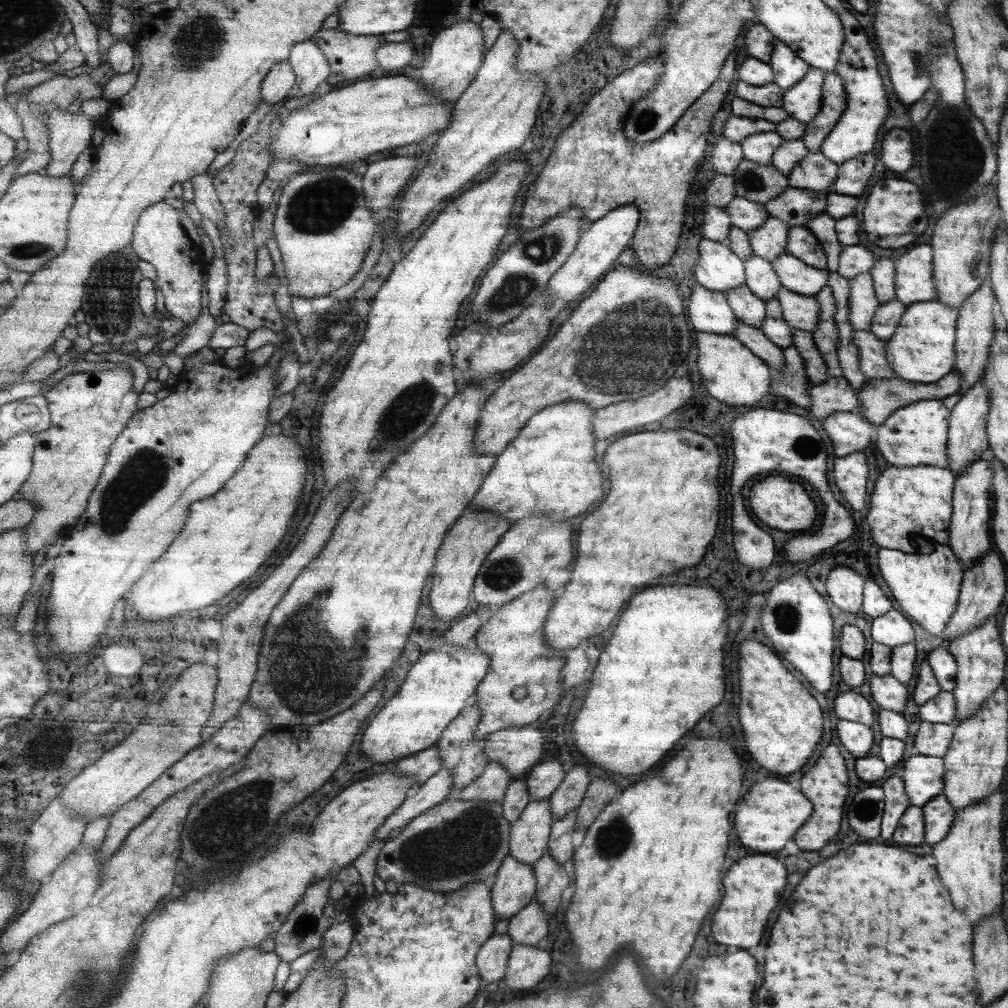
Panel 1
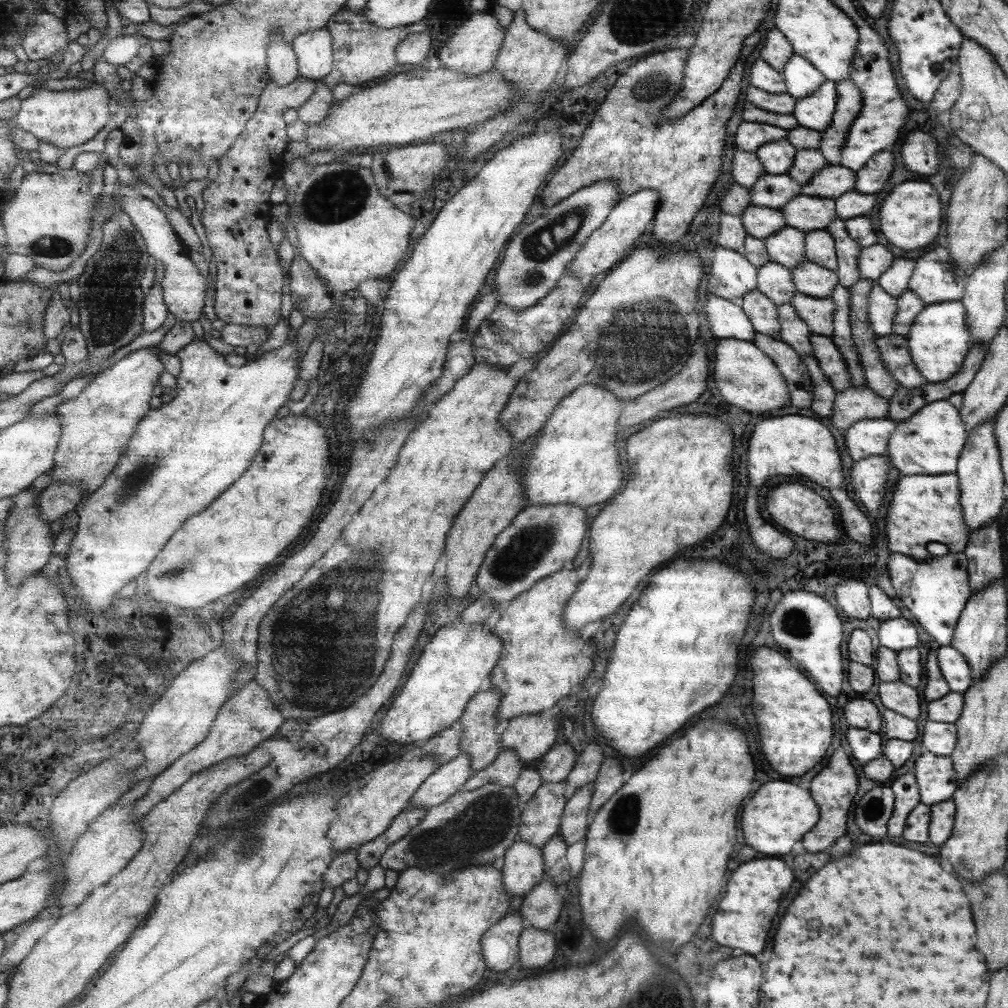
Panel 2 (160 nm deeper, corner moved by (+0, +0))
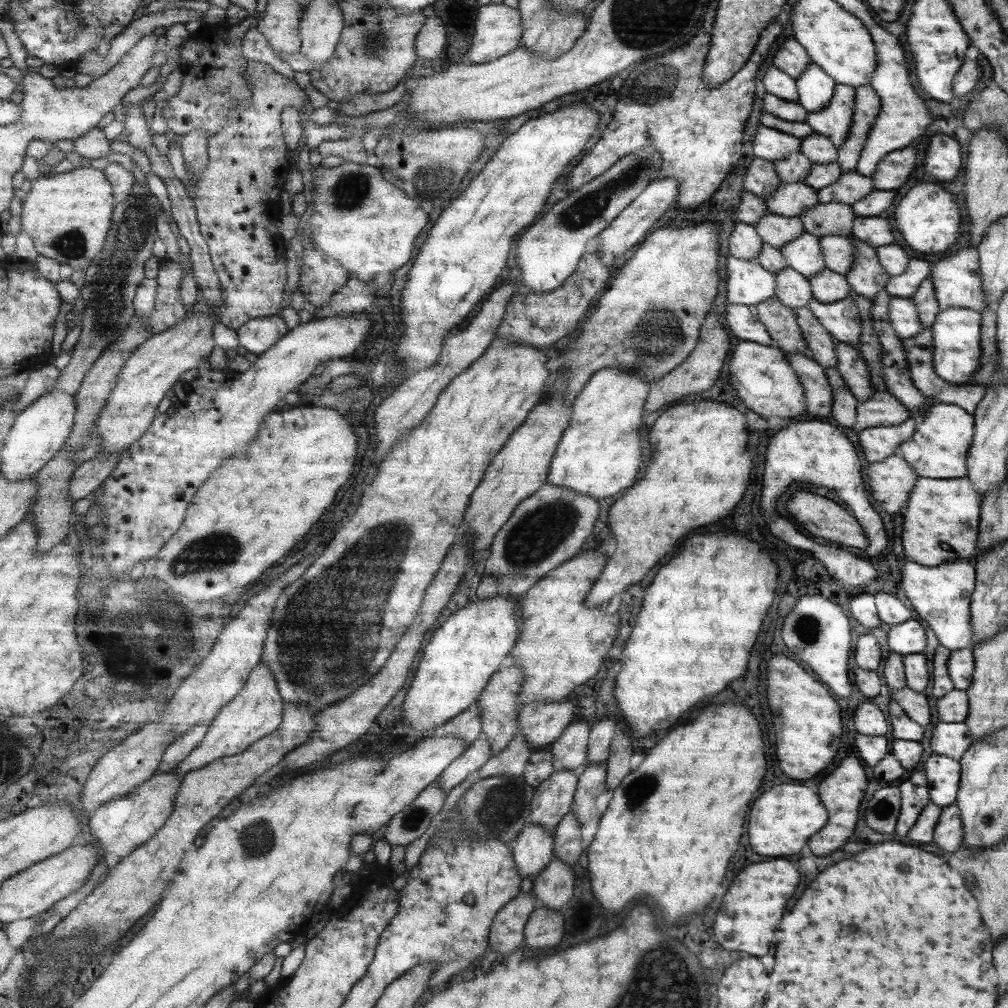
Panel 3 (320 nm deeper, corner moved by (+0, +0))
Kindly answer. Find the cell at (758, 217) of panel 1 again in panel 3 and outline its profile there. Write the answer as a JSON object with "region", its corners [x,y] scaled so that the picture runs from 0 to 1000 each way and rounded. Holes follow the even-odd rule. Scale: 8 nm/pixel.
{"region":[[[763,210],[747,224],[757,241],[772,248],[798,231],[798,223],[793,215],[779,216],[778,213]]]}

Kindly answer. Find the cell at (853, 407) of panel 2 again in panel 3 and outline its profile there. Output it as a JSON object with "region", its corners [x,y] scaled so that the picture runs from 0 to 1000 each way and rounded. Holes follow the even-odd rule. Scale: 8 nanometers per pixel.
{"region":[[[880,388],[867,390],[849,405],[849,418],[845,423],[850,430],[865,423],[890,423],[903,414],[903,409]]]}

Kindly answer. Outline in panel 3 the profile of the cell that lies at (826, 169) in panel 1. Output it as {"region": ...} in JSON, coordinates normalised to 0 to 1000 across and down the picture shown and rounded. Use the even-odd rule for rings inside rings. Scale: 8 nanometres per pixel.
{"region":[[[849,170],[835,171],[834,175],[810,189],[814,202],[830,200],[843,205],[867,188],[865,176],[854,175]]]}

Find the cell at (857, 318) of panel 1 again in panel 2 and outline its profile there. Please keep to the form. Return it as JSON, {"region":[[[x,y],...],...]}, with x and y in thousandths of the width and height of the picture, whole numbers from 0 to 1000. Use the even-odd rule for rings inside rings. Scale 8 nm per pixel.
{"region":[[[867,282],[861,292],[861,318],[871,334],[885,330],[889,308],[889,297]]]}

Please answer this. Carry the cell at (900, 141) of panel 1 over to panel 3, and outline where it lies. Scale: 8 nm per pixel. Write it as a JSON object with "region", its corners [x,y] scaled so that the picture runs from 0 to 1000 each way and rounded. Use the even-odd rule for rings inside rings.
{"region":[[[938,133],[926,134],[918,145],[918,171],[930,179],[945,179],[953,167],[951,143]]]}

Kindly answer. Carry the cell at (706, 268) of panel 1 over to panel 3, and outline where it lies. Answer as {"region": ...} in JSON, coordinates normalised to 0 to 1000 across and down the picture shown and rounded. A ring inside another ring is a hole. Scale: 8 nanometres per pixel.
{"region":[[[723,252],[719,255],[721,255],[719,268],[721,269],[720,286],[723,301],[746,306],[749,303],[753,303],[754,300],[762,299],[764,296],[770,294],[770,271],[758,268],[753,261],[727,256]]]}

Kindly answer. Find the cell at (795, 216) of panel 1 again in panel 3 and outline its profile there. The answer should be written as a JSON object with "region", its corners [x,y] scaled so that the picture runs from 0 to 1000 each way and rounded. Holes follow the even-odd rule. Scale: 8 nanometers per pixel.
{"region":[[[830,200],[813,201],[798,208],[793,214],[798,230],[812,236],[821,232],[843,234],[849,215],[845,205]]]}

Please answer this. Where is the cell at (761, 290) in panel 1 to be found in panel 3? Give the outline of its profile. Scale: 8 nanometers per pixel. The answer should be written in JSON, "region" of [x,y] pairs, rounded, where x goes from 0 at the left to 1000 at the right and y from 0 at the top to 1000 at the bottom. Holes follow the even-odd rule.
{"region":[[[780,265],[770,270],[770,297],[784,307],[801,305],[807,297],[802,276]]]}

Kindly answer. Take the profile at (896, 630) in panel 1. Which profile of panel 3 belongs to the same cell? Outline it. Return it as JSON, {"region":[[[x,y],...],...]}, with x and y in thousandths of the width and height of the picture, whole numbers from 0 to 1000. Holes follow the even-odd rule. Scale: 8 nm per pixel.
{"region":[[[906,613],[888,621],[883,620],[880,639],[883,647],[894,651],[915,648],[918,645],[918,639],[920,639],[918,626]]]}

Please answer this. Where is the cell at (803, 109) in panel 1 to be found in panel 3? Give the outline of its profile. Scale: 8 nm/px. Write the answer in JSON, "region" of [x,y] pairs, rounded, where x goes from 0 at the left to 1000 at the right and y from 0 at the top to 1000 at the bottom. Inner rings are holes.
{"region":[[[829,83],[822,103],[814,109],[801,112],[799,122],[809,132],[821,137],[829,148],[832,147],[842,133],[842,124],[844,124],[847,110],[847,97],[847,87]]]}

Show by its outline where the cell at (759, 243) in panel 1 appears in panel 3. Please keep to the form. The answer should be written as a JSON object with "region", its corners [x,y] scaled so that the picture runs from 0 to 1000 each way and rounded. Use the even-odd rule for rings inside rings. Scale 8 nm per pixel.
{"region":[[[798,230],[773,246],[773,250],[780,256],[780,265],[798,273],[799,276],[809,274],[819,267],[813,237],[810,233]]]}

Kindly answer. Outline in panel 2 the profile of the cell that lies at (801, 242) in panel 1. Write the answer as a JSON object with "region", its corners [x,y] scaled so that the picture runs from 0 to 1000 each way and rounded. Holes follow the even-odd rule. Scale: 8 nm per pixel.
{"region":[[[806,228],[798,234],[799,256],[823,269],[829,269],[832,256],[829,254],[828,237],[818,228]]]}

